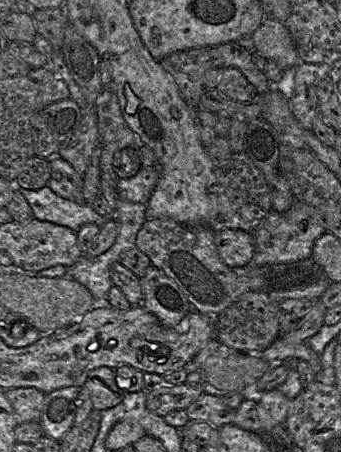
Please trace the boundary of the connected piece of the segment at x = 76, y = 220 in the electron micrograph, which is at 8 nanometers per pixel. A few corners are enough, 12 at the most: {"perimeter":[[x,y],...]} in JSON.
{"perimeter":[[48,186],[19,188],[34,218],[78,232],[111,217]]}

